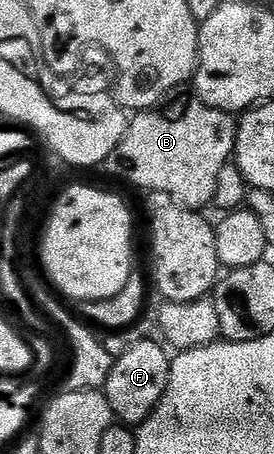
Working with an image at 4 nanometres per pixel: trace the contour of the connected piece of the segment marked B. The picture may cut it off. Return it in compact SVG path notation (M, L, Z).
M197 100L183 112L179 118L165 118L158 112L138 112L126 123L126 131L116 144L114 151L109 154L104 163L104 170L139 186L145 192L166 194L173 202L179 202L190 210L205 211L216 196L216 179L220 168L224 168L231 161L234 153L234 141L238 138L238 122L235 115L227 114L224 110L217 110L206 106Z

